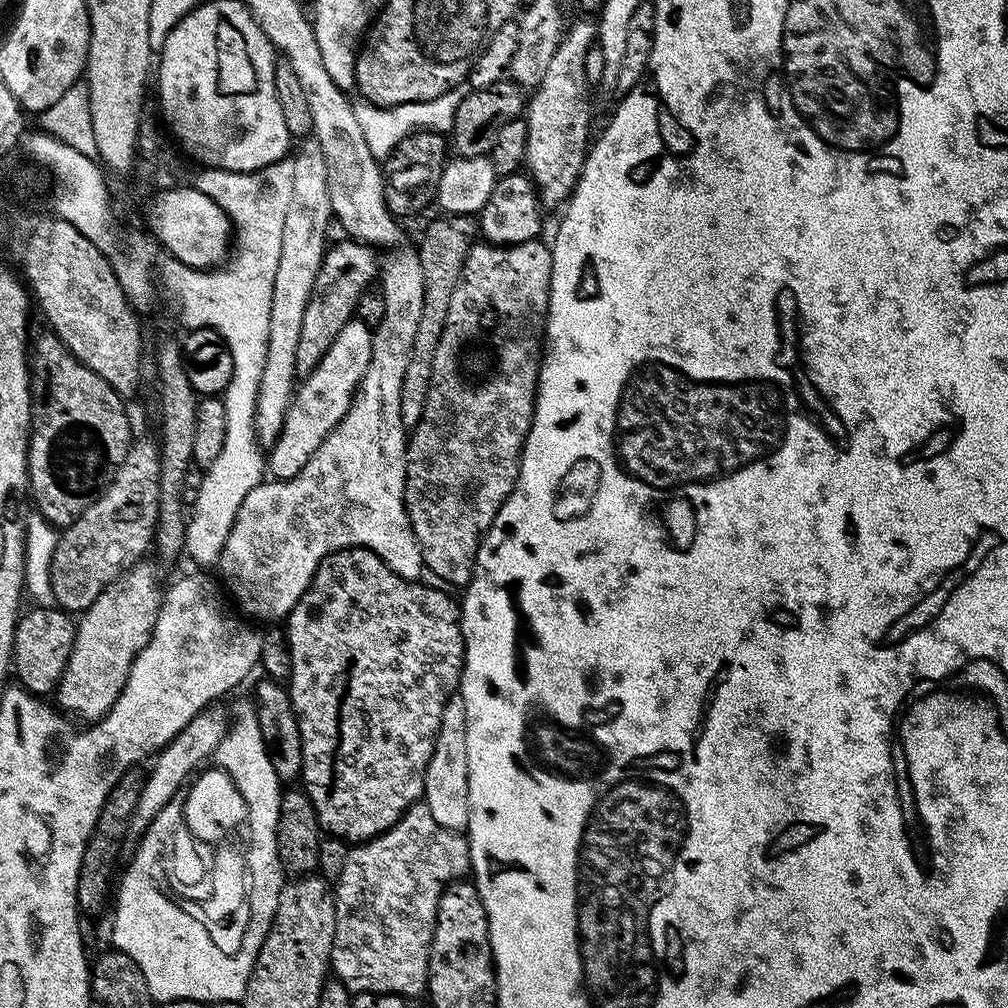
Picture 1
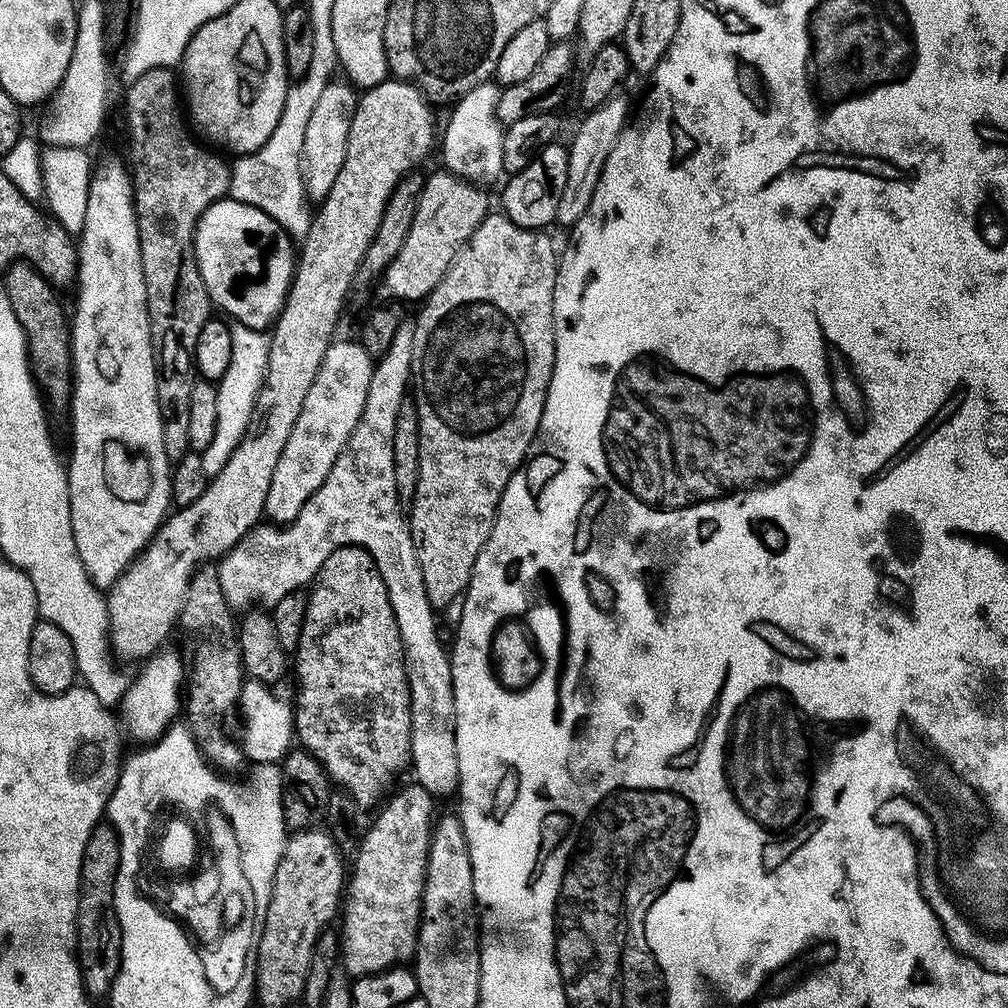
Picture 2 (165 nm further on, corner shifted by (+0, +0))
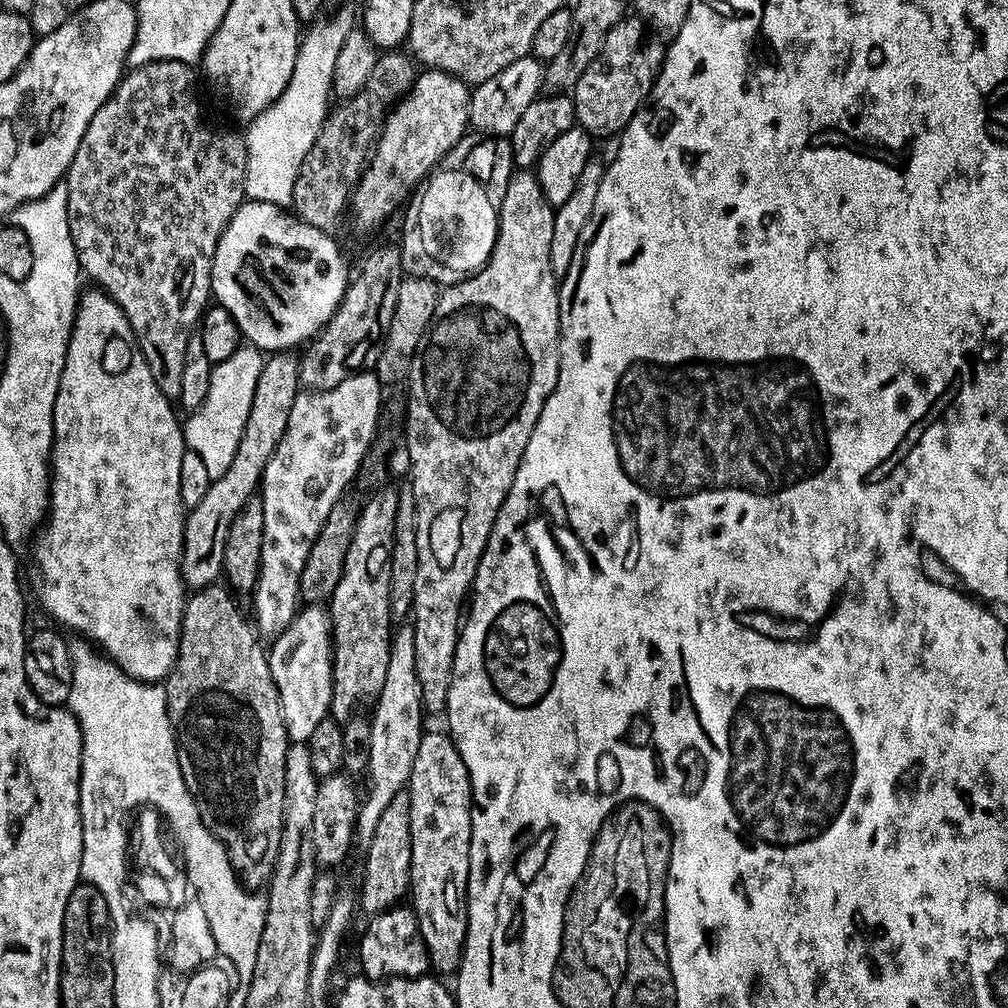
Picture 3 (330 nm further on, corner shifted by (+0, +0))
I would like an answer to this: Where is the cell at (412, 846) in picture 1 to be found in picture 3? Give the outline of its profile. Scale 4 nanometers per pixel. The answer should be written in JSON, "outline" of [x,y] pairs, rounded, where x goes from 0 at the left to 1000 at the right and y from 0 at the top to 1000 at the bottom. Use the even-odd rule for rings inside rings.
{"outline":[[[404,785],[391,788],[391,792],[380,805],[379,812],[375,812],[375,823],[371,823],[363,841],[365,850],[361,853],[361,874],[357,877],[357,883],[355,882],[355,897],[365,907],[382,905],[407,881],[407,792]]]}

